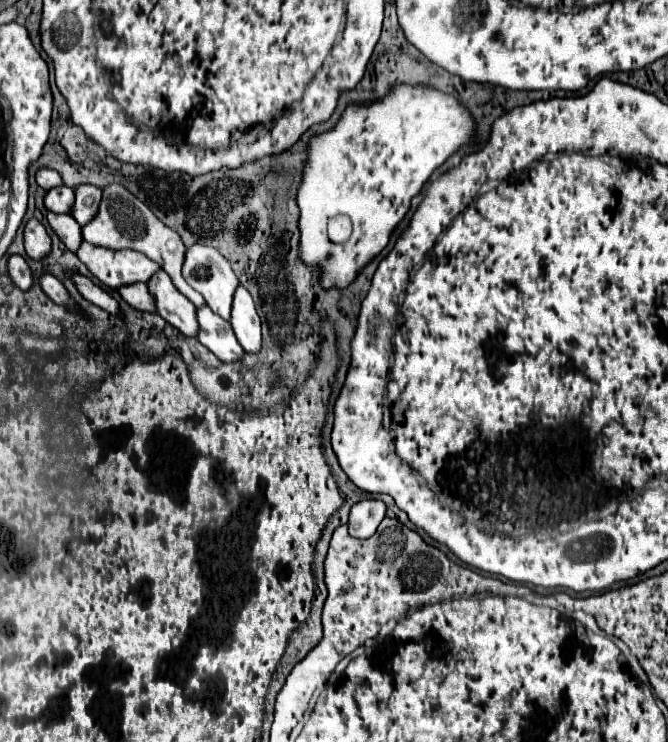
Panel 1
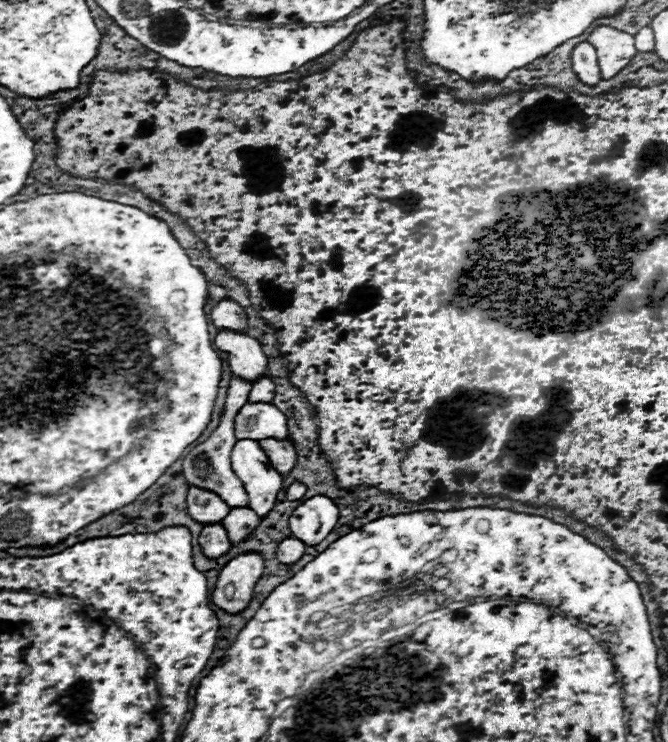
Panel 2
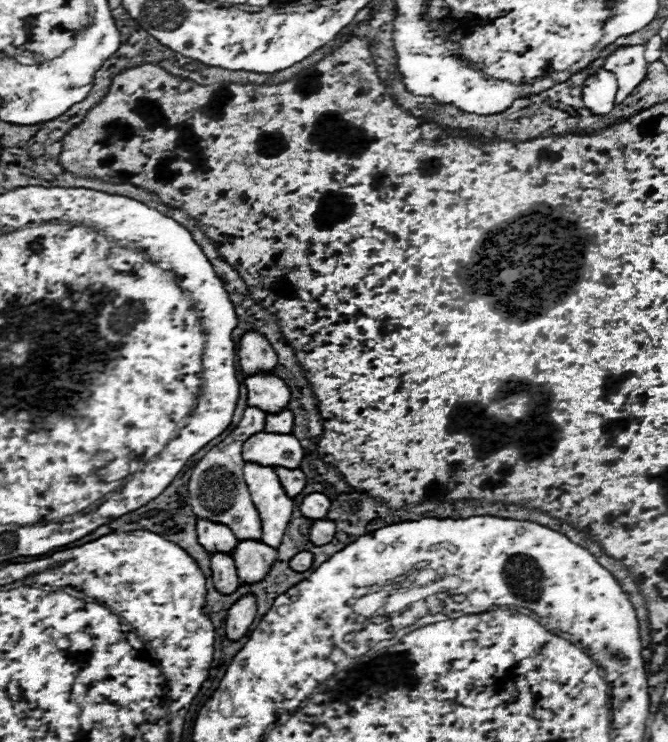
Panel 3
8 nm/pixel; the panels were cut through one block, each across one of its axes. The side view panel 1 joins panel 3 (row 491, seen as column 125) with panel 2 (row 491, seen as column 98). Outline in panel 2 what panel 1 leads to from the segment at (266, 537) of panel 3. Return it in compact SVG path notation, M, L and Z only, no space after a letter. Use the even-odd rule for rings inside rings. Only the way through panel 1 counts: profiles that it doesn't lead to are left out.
M238 440L232 450L232 468L248 492L250 508L260 518L274 508L282 490L282 476L268 462L270 460L258 442Z

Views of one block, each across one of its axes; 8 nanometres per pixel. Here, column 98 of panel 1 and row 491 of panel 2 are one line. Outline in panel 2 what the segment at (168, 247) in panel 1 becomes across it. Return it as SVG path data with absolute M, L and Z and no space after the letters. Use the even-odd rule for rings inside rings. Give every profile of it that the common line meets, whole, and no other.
M232 376L230 388L228 388L228 396L226 396L226 404L224 404L224 414L220 418L220 426L216 428L216 432L206 442L202 442L196 448L192 448L186 454L184 464L182 464L184 466L182 468L182 474L184 474L186 484L198 486L202 490L208 490L208 492L218 494L230 508L244 508L244 506L248 506L248 494L244 490L244 484L238 480L238 476L234 474L232 464L230 464L232 448L236 444L234 420L236 420L236 414L240 412L240 408L248 402L248 394L250 394L250 384L248 382L242 382L236 376Z

